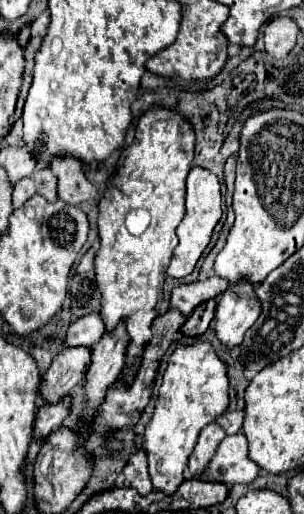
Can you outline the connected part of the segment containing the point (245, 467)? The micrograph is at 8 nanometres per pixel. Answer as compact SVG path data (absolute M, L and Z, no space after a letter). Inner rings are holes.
M235 433L219 443L217 453L211 457L207 471L195 475L195 479L235 485L251 483L257 475L259 467L247 457L247 439L241 433Z

